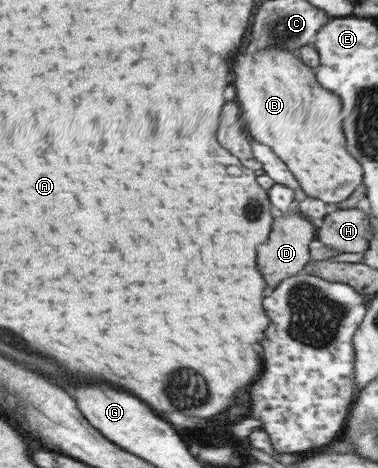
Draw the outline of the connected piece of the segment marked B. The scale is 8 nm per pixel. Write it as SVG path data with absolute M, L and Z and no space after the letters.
M265 47L261 51L255 51L251 57L245 57L241 53L239 61L235 61L234 101L237 101L239 109L242 109L243 121L246 121L247 133L252 139L269 146L275 155L285 162L307 197L319 199L331 207L345 201L361 183L362 166L345 149L339 117L339 97L323 89L317 83L314 70L302 62L297 52L285 51L283 47Z

